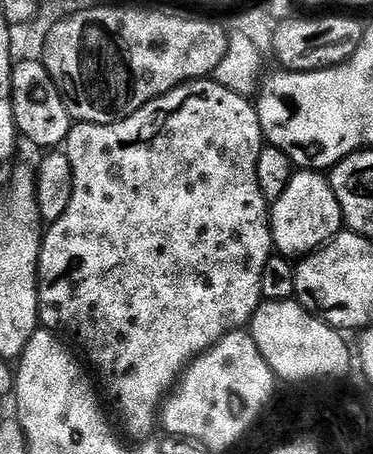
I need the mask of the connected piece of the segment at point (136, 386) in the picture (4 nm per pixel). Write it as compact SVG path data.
M213 79L178 85L124 121L112 125L75 123L68 133L65 152L73 167L75 186L69 207L65 207L65 215L50 222L48 229L51 230L44 232L41 237L39 319L42 328L54 331L75 349L79 348L99 368L99 377L103 380L104 387L115 396L115 401L119 404L124 427L135 437L147 437L157 429L157 414L161 404L183 370L200 353L206 353L214 347L225 334L242 330L263 301L261 271L265 271L265 263L273 256L269 203L261 196L261 187L257 183L257 155L261 155L264 144L258 108L248 98L229 91L229 87L221 87Z

